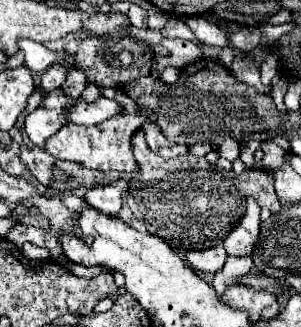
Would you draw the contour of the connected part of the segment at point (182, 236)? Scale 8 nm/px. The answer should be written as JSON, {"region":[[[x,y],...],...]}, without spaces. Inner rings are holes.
{"region":[[[138,132],[132,138],[132,150],[140,164],[140,174],[120,174],[128,182],[128,206],[134,218],[142,220],[148,232],[164,238],[174,250],[202,250],[222,244],[226,234],[230,234],[240,218],[244,216],[244,198],[250,194],[260,206],[268,206],[272,212],[280,210],[282,204],[274,192],[274,176],[266,170],[246,170],[244,174],[224,174],[216,164],[206,162],[198,156],[180,156],[166,160],[156,156]]]}

